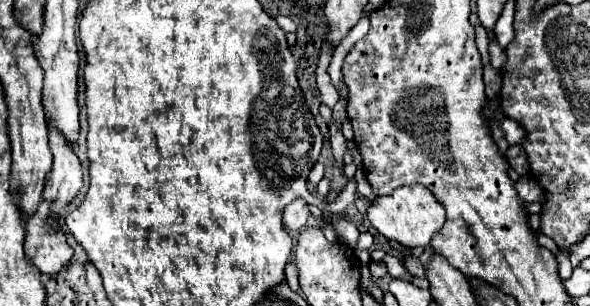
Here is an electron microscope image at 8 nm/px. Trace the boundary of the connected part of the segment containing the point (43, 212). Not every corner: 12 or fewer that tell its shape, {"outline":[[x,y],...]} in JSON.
{"outline":[[41,199],[25,221],[25,253],[55,277],[73,257]]}

